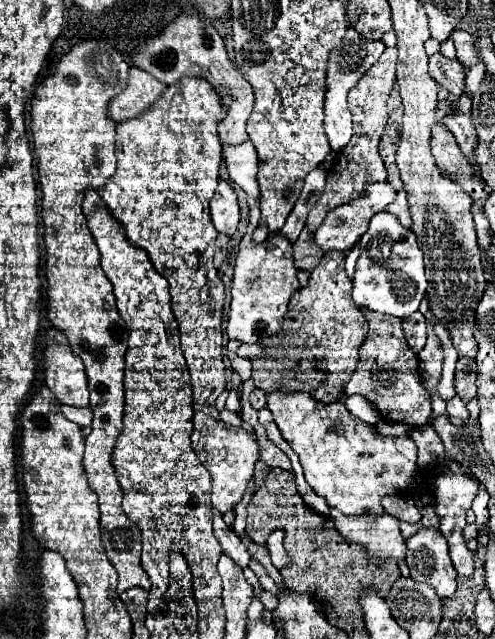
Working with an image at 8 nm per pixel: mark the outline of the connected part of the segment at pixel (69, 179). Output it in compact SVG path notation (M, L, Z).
M96 39L82 41L74 45L56 65L56 71L46 77L32 101L30 109L30 131L34 139L34 151L38 157L38 181L42 185L42 219L44 219L44 251L46 251L46 279L48 279L48 319L56 329L68 333L72 349L80 355L88 375L90 387L90 407L94 411L92 433L86 437L86 453L84 453L84 469L88 473L90 487L98 493L100 503L100 531L102 543L108 553L108 559L118 569L118 593L138 585L150 589L150 579L140 563L142 553L142 531L134 521L130 521L122 509L122 487L118 485L114 465L112 465L112 449L116 445L116 437L122 431L122 415L124 415L124 355L128 349L128 327L122 321L116 299L112 293L112 283L104 275L100 267L100 253L90 235L86 219L82 215L82 201L88 189L102 189L116 171L114 157L114 135L116 121L108 117L108 103L114 95L122 93L128 81L128 63L124 57L112 49L110 43L100 43Z

